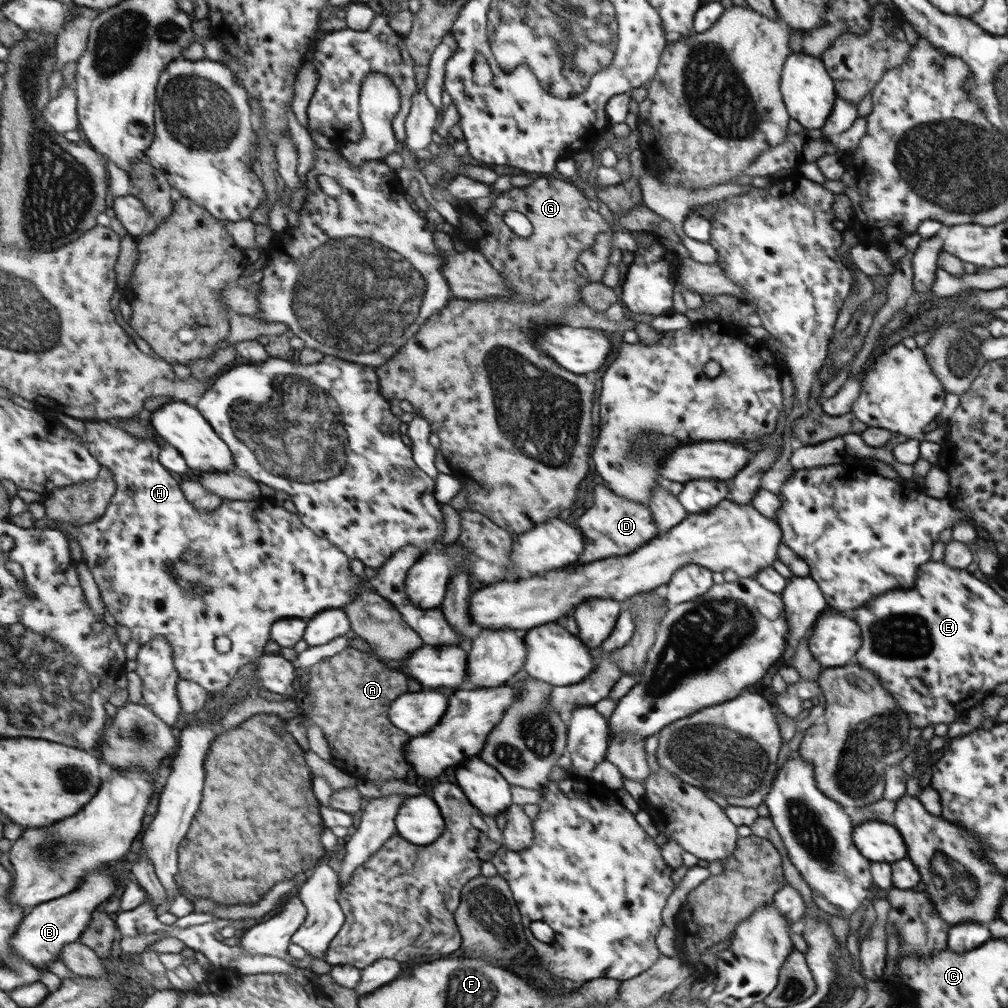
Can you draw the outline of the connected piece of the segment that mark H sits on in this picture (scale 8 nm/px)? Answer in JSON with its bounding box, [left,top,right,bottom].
[67,421,460,696]

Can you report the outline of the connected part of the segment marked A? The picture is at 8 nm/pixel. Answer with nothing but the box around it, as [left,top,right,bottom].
[306,646,412,782]

